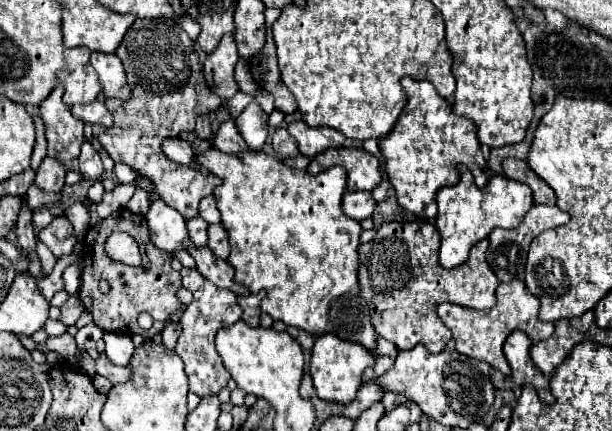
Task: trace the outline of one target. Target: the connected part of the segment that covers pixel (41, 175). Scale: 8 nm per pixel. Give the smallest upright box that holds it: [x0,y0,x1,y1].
[33,157,65,193]

